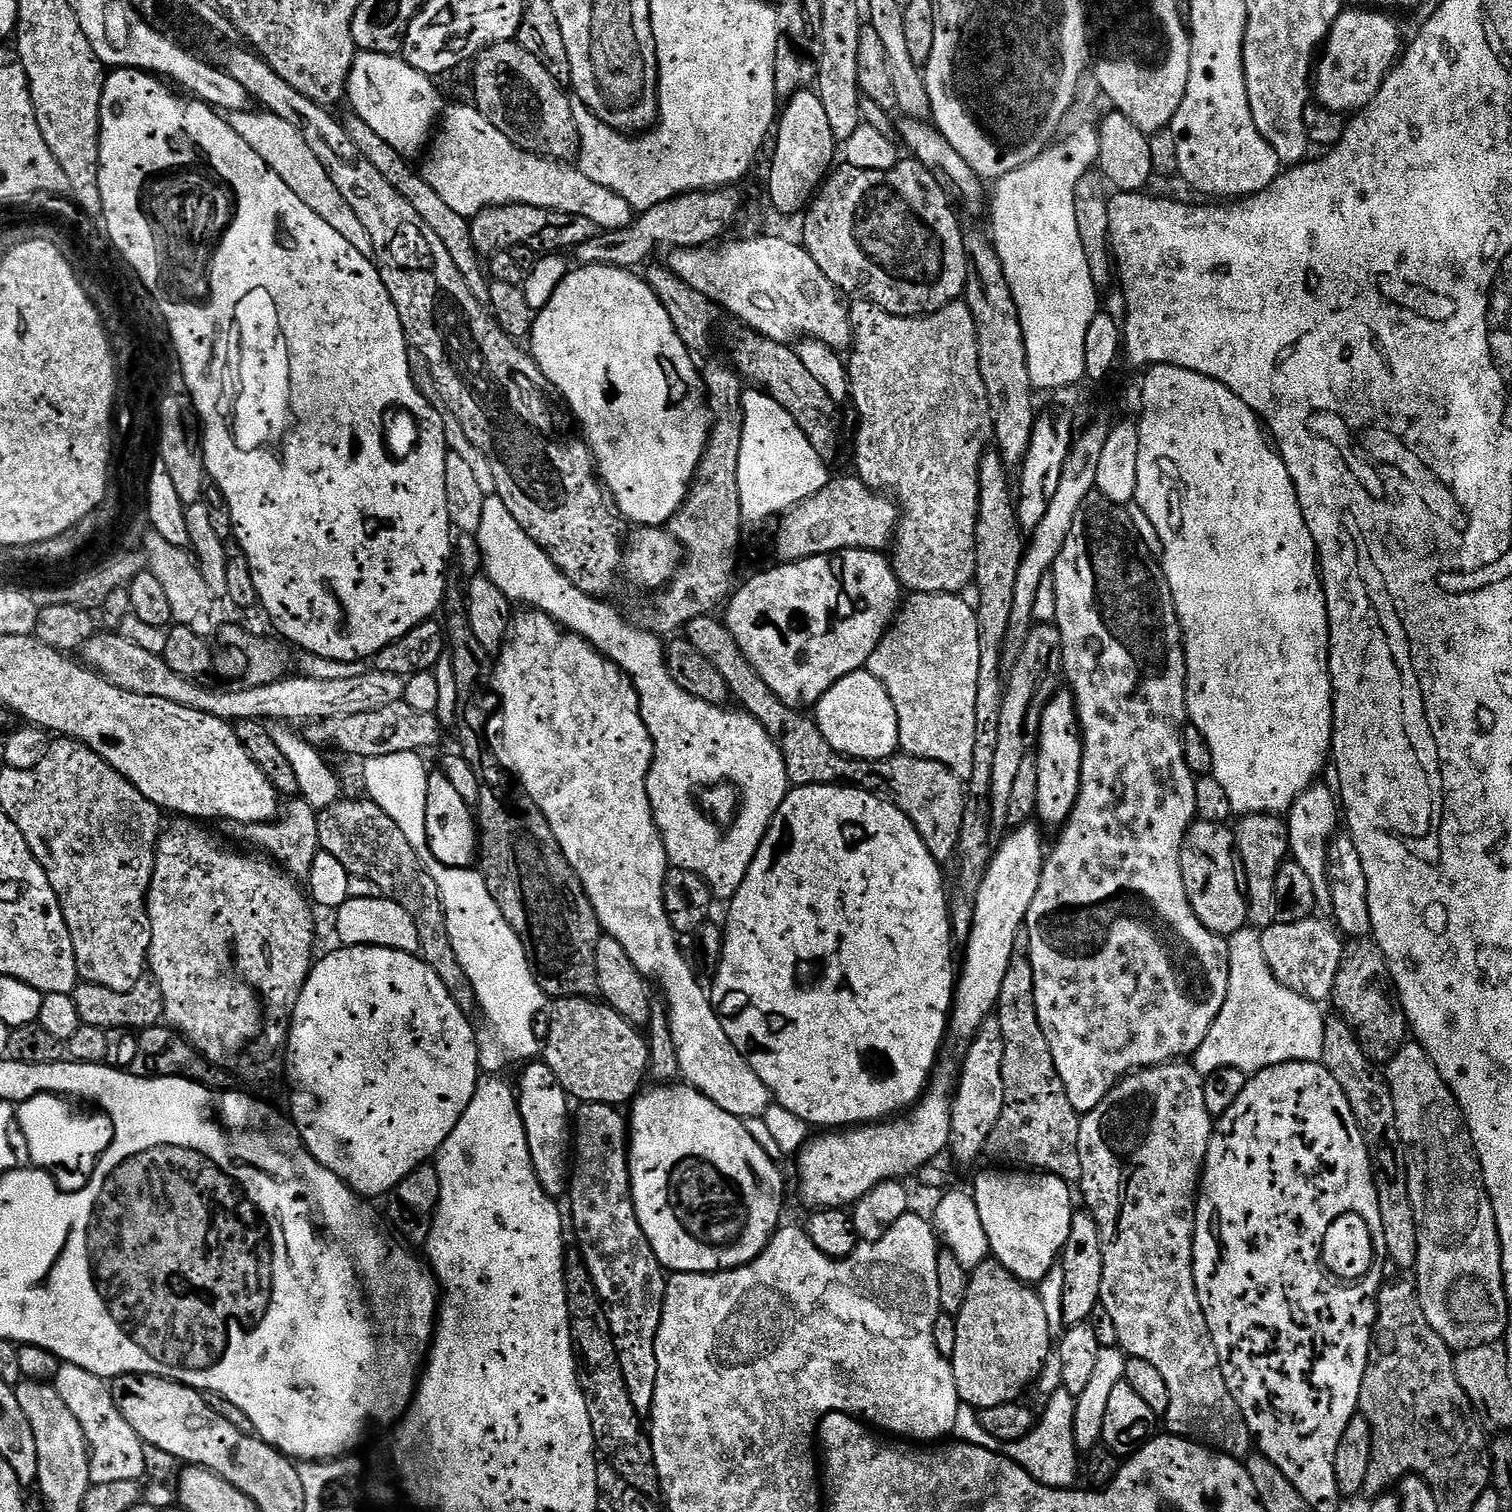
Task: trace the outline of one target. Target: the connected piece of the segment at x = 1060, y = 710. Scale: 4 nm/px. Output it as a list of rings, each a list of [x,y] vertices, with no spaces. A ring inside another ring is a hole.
[[[1057,691],[1052,701],[1046,706],[1046,710],[1042,714],[1040,738],[1034,755],[1038,762],[1036,816],[1041,825],[1063,826],[1076,805],[1076,799],[1080,793],[1080,771],[1082,770],[1080,719],[1076,713],[1076,701],[1071,691]]]

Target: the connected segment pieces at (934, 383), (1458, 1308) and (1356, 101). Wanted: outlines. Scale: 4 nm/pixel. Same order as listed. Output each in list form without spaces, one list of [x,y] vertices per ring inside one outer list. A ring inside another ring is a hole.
[[[864,302],[861,308],[853,307],[850,315],[854,329],[854,343],[846,363],[848,365],[848,383],[850,400],[856,403],[856,412],[860,415],[860,429],[856,432],[856,468],[860,479],[869,488],[890,490],[896,488],[894,500],[899,505],[899,524],[896,527],[894,543],[890,548],[892,569],[900,580],[901,589],[909,593],[917,592],[951,592],[959,594],[976,579],[976,519],[978,518],[978,470],[990,441],[993,439],[992,411],[988,401],[986,382],[982,382],[982,370],[978,358],[978,338],[974,318],[967,303],[948,304],[940,311],[926,316],[889,316],[874,310],[873,305]]]
[[[1415,1042],[1405,1043],[1403,1048],[1398,1050],[1398,1054],[1393,1060],[1387,1061],[1386,1075],[1390,1094],[1394,1098],[1394,1114],[1398,1118],[1398,1134],[1404,1143],[1404,1151],[1408,1157],[1408,1185],[1410,1186],[1410,1203],[1414,1206],[1414,1218],[1416,1219],[1416,1229],[1418,1230],[1418,1258],[1414,1269],[1414,1283],[1416,1292],[1420,1296],[1422,1314],[1426,1314],[1426,1322],[1434,1326],[1434,1330],[1444,1339],[1448,1347],[1453,1350],[1463,1350],[1466,1348],[1477,1348],[1487,1344],[1495,1344],[1503,1341],[1504,1331],[1508,1328],[1508,1308],[1510,1302],[1506,1298],[1504,1289],[1504,1271],[1502,1270],[1502,1250],[1500,1249],[1500,1235],[1498,1226],[1494,1218],[1494,1206],[1488,1197],[1488,1188],[1484,1185],[1484,1171],[1480,1165],[1480,1159],[1476,1153],[1476,1147],[1472,1141],[1472,1135],[1468,1129],[1468,1124],[1464,1121],[1464,1111],[1460,1109],[1456,1099],[1452,1096],[1452,1091],[1446,1086],[1442,1074],[1434,1066],[1434,1062],[1426,1054],[1426,1050],[1421,1044]]]
[[[1349,7],[1334,22],[1314,68],[1314,96],[1324,107],[1341,114],[1355,114],[1376,97],[1402,52],[1395,15],[1384,10]]]

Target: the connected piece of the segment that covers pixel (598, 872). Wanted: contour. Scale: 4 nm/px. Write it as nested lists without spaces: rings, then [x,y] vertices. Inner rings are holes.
[[[524,610],[513,619],[512,631],[508,633],[508,639],[505,640],[503,648],[498,653],[498,659],[494,664],[494,687],[498,697],[498,720],[500,716],[500,745],[496,748],[495,759],[498,761],[505,773],[514,775],[520,779],[520,784],[524,787],[523,795],[532,803],[538,806],[538,810],[542,810],[542,814],[546,818],[546,822],[550,822],[550,830],[554,830],[554,838],[558,838],[558,844],[562,846],[562,852],[566,854],[566,858],[570,862],[570,866],[578,874],[578,878],[582,882],[584,892],[590,898],[590,902],[594,906],[594,912],[598,914],[598,922],[601,929],[607,935],[618,938],[618,942],[622,942],[622,947],[626,949],[626,954],[630,954],[630,962],[634,962],[634,966],[638,966],[638,970],[653,985],[658,986],[664,991],[664,996],[668,999],[666,1011],[668,1014],[669,1024],[674,1034],[674,1044],[678,1050],[678,1060],[680,1062],[680,1076],[691,1087],[697,1088],[706,1098],[710,1098],[710,1102],[714,1102],[722,1110],[726,1110],[726,1114],[731,1116],[739,1116],[745,1122],[751,1122],[757,1118],[763,1117],[765,1110],[774,1103],[774,1097],[769,1088],[764,1085],[762,1078],[758,1078],[758,1074],[754,1074],[754,1070],[748,1065],[748,1060],[734,1046],[734,1042],[730,1042],[730,1038],[726,1034],[726,1030],[722,1026],[720,1016],[716,1013],[716,1008],[712,1004],[711,995],[700,985],[700,980],[696,977],[697,969],[688,965],[688,960],[684,957],[684,952],[680,949],[678,933],[675,926],[670,922],[668,911],[666,910],[666,902],[664,901],[664,883],[668,877],[668,855],[666,854],[666,846],[662,842],[662,834],[658,830],[658,826],[654,822],[654,814],[650,806],[650,798],[646,790],[646,782],[650,774],[650,766],[654,758],[654,742],[650,738],[650,730],[646,730],[646,722],[642,722],[642,714],[640,713],[640,699],[632,685],[632,679],[622,671],[619,664],[608,659],[607,656],[601,654],[596,647],[590,642],[586,642],[578,634],[567,631],[554,618],[550,618],[545,612],[537,612],[535,610]]]

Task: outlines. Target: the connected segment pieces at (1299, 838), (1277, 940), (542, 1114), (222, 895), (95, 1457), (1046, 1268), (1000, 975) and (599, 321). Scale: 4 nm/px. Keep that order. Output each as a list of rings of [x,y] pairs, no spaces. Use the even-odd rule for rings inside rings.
[[[1324,782],[1311,784],[1305,792],[1293,802],[1291,808],[1286,813],[1286,823],[1288,825],[1288,850],[1291,859],[1306,874],[1310,874],[1310,883],[1314,885],[1316,903],[1321,909],[1331,909],[1332,898],[1330,896],[1330,886],[1328,885],[1328,845],[1332,842],[1332,837],[1337,835],[1342,824],[1342,808],[1338,803],[1338,796],[1324,785]]]
[[[1313,916],[1302,922],[1274,923],[1261,931],[1260,941],[1267,965],[1286,987],[1319,1004],[1331,997],[1343,956],[1344,940],[1329,919]]]
[[[528,1062],[518,1084],[520,1117],[530,1146],[530,1158],[538,1182],[548,1196],[560,1198],[570,1187],[570,1097],[562,1090],[554,1070],[543,1062]]]
[[[176,822],[172,829],[165,831],[161,835],[159,845],[156,850],[156,865],[154,866],[154,874],[152,875],[152,881],[150,882],[150,890],[148,891],[148,917],[150,918],[150,930],[152,931],[152,937],[150,938],[150,950],[148,951],[148,968],[150,969],[151,979],[156,983],[157,986],[162,990],[162,1002],[164,1003],[164,1018],[163,1023],[169,1028],[175,1028],[176,1031],[180,1032],[185,1036],[187,1040],[199,1050],[202,1055],[206,1057],[211,1064],[216,1064],[220,1068],[227,1068],[229,1072],[235,1074],[237,1077],[240,1076],[248,1084],[261,1084],[262,1087],[268,1088],[271,1084],[276,1084],[286,1072],[286,1049],[288,1046],[288,1029],[292,1027],[292,1015],[294,1010],[298,1006],[298,998],[302,994],[304,984],[308,980],[308,974],[312,970],[314,963],[314,955],[312,956],[312,947],[316,944],[316,920],[312,917],[314,913],[313,905],[310,903],[309,897],[306,895],[305,889],[300,888],[295,879],[289,876],[275,860],[269,858],[264,854],[252,854],[256,856],[239,856],[236,852],[220,852],[220,844],[207,832],[207,827],[201,826],[196,822]]]
[[[61,1363],[54,1381],[54,1387],[66,1402],[70,1414],[78,1418],[78,1426],[82,1426],[84,1436],[88,1440],[90,1478],[93,1484],[102,1482],[130,1482],[145,1479],[145,1455],[142,1454],[144,1441],[122,1418],[118,1406],[112,1397],[109,1381],[98,1374],[90,1374],[90,1370],[82,1370],[82,1366]],[[132,1464],[132,1469],[124,1468]]]
[[[992,1166],[989,1172],[980,1172],[976,1176],[974,1195],[991,1255],[1025,1284],[1039,1285],[1046,1274],[1057,1267],[1066,1246],[1066,1238],[1070,1238],[1074,1205],[1072,1192],[1068,1188],[1071,1188],[1069,1181],[1035,1170],[1005,1170],[1000,1166]]]
[[[1032,822],[1013,827],[993,851],[986,878],[982,878],[982,890],[978,890],[970,938],[963,945],[964,964],[962,960],[950,1013],[951,1035],[956,1035],[963,1042],[975,1037],[985,1020],[997,1011],[1000,1003],[1006,969],[1010,967],[1010,958],[1018,951],[1016,935],[1019,932],[1021,935],[1025,927],[1030,902],[1034,902],[1034,894],[1038,894],[1042,878],[1046,847],[1039,830]]]
[[[585,264],[569,271],[567,276],[554,290],[549,304],[535,313],[532,322],[532,334],[530,337],[530,355],[536,361],[537,366],[546,374],[546,378],[556,387],[563,403],[572,407],[578,423],[584,427],[583,439],[592,449],[592,457],[596,460],[597,473],[606,489],[607,495],[614,501],[615,507],[620,507],[619,515],[625,521],[633,520],[633,525],[667,525],[672,515],[679,510],[682,502],[688,497],[688,490],[692,486],[692,477],[696,474],[696,468],[700,465],[700,459],[704,448],[708,444],[708,430],[710,417],[708,415],[708,402],[704,391],[704,377],[701,369],[696,369],[693,353],[678,338],[674,330],[674,322],[670,322],[670,314],[666,314],[666,306],[658,302],[654,290],[648,285],[647,279],[636,277],[635,271],[627,268],[611,268],[608,264]]]

